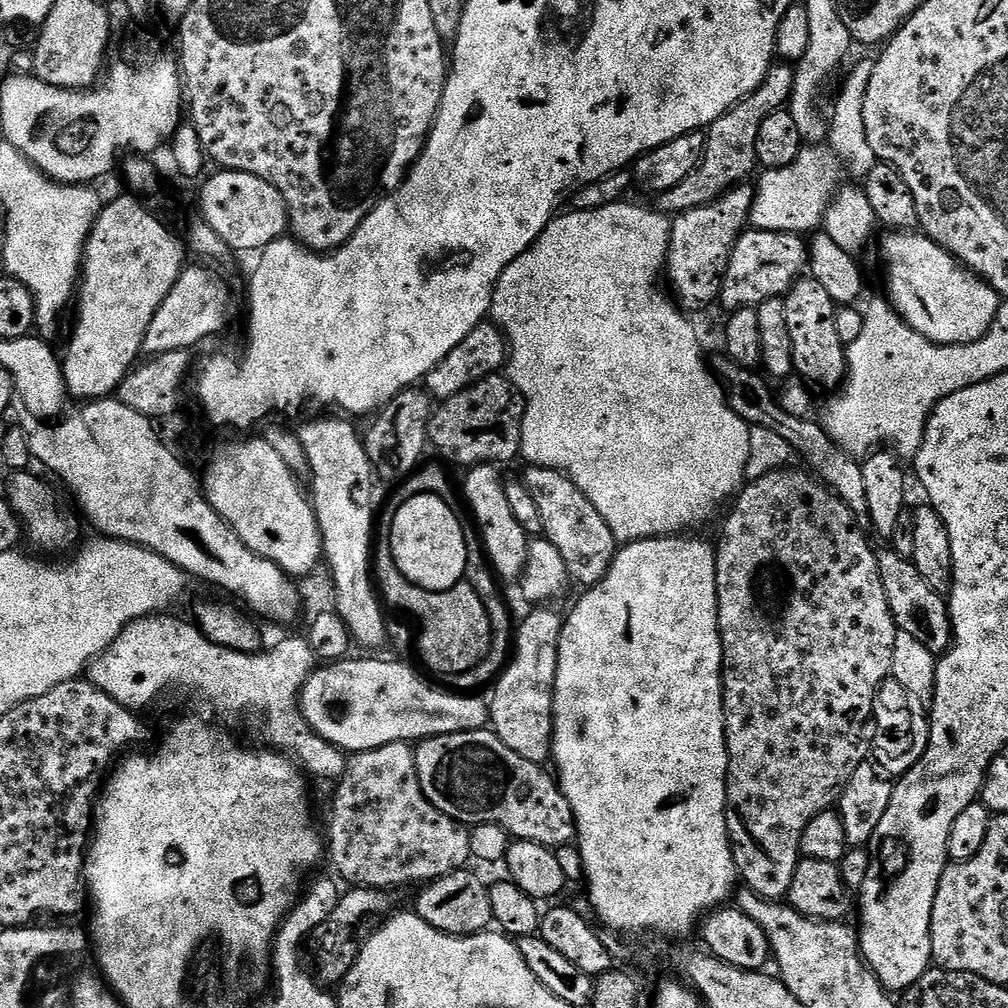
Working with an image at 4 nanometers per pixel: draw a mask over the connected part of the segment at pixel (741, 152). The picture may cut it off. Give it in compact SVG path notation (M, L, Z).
M780 62L769 68L766 78L750 95L739 100L726 114L722 114L706 129L704 156L700 165L678 186L660 193L658 197L659 211L665 214L679 214L686 210L694 210L698 206L713 204L719 196L723 196L730 188L747 181L752 171L757 171L756 139L762 122L770 118L770 114L781 111L792 96L794 74L787 63Z

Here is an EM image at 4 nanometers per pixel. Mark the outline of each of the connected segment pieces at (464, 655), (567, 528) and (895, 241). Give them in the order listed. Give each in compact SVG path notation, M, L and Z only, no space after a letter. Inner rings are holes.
M387 535L375 537L370 561L373 569L380 564L380 556L384 556L384 572L374 572L375 587L389 609L397 608L416 619L416 624L420 627L420 633L416 636L416 648L420 651L421 662L430 671L441 672L449 678L461 676L479 666L492 646L492 623L474 586L461 582L455 584L449 592L431 592L411 584L394 562L392 542Z
M525 467L522 483L528 491L529 498L538 506L538 514L544 527L543 539L558 546L558 554L562 554L562 562L566 562L566 570L573 581L583 586L597 584L610 570L613 558L618 551L618 542L602 522L602 514L594 510L590 498L574 486L574 482L563 472L555 472L553 468Z
M888 234L880 244L880 256L884 259L884 276L888 279L887 299L892 301L896 313L918 334L935 344L969 344L986 334L990 328L1002 298L975 272L968 271L956 257L938 246L923 234Z

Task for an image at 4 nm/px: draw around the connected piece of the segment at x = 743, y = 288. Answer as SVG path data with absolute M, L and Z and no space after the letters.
M752 228L741 232L728 258L720 287L719 307L735 310L756 308L768 300L779 300L805 275L809 267L809 245L803 235Z

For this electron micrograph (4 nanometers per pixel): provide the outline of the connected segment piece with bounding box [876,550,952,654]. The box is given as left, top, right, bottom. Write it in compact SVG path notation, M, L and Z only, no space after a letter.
M893 550L876 552L876 562L880 571L882 590L886 592L886 602L899 631L910 634L926 650L935 654L947 652L952 645L952 619L948 616L948 605L941 593L935 592L918 574L911 559L900 557Z

